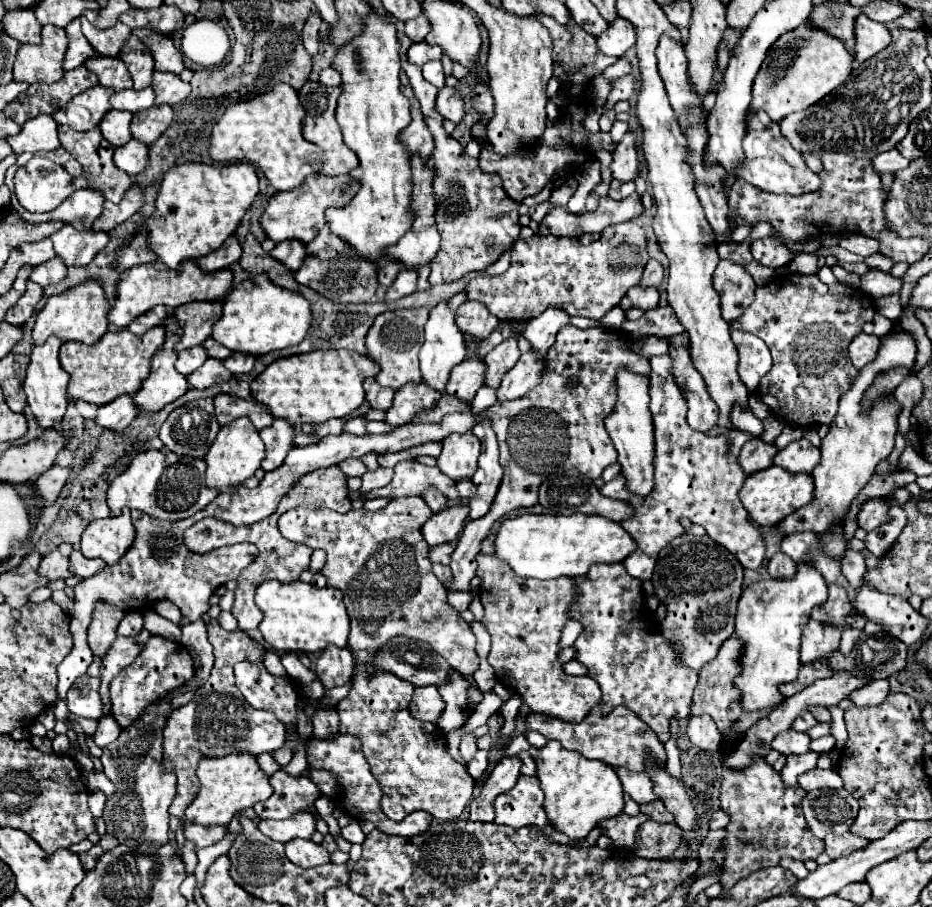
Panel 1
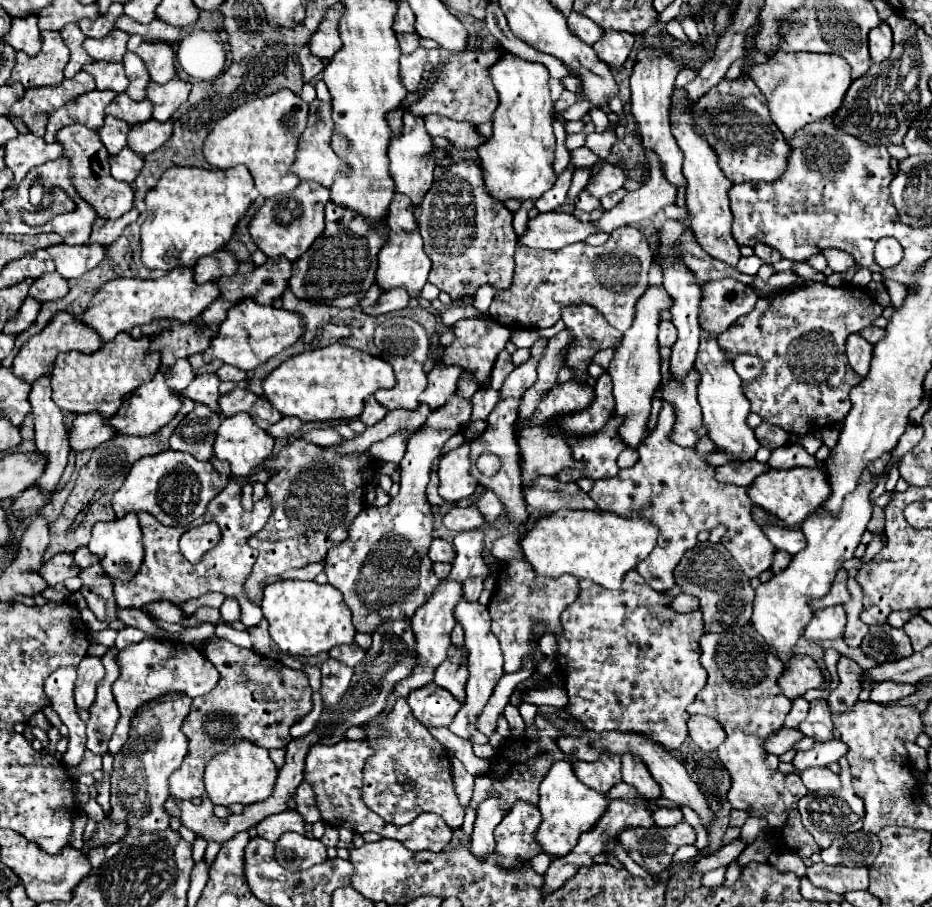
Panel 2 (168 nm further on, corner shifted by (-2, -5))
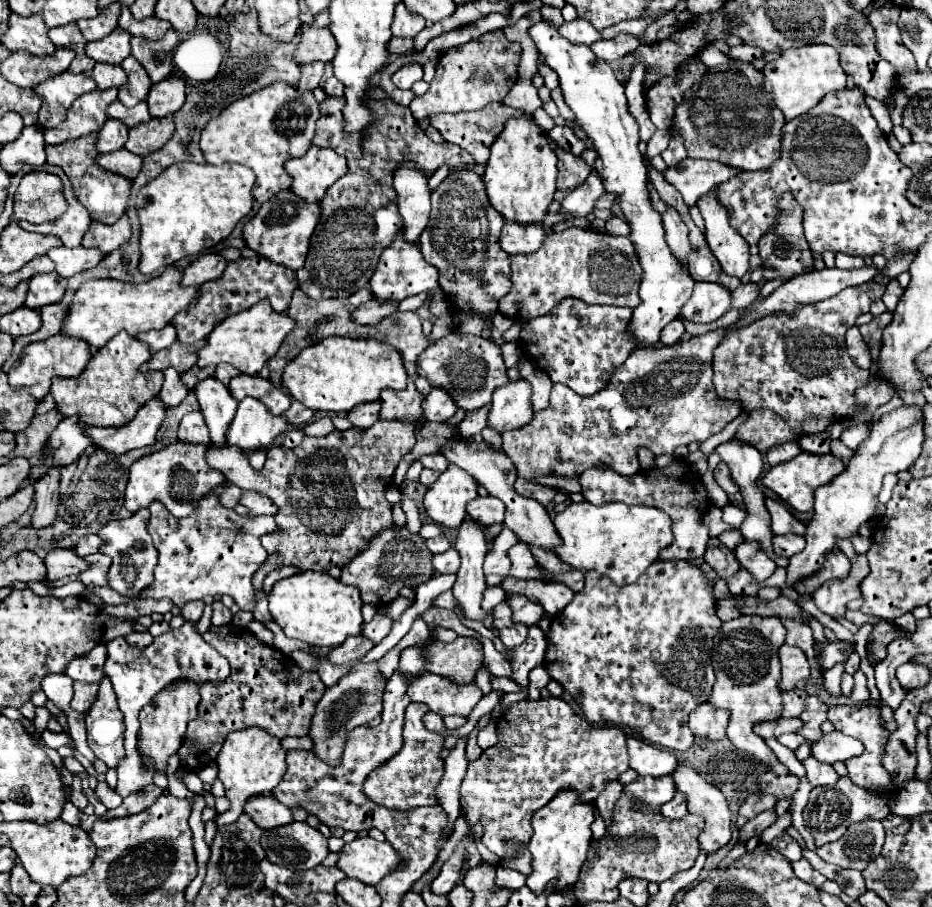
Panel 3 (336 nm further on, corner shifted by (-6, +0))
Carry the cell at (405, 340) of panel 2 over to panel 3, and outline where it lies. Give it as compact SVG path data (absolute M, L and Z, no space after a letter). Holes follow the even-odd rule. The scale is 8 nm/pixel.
M412 379L408 381L408 387L404 391L386 389L380 395L380 403L382 403L380 419L386 419L386 421L398 419L398 421L418 423L418 421L424 419L422 417L422 407L420 407L422 399L424 399L424 395L418 393Z

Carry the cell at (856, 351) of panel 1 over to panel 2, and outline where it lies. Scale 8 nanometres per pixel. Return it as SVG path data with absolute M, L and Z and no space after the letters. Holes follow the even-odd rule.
M852 334L846 342L846 356L848 356L848 364L860 374L866 376L870 370L870 362L872 362L872 352L874 346L868 344L866 338L862 338L860 334Z

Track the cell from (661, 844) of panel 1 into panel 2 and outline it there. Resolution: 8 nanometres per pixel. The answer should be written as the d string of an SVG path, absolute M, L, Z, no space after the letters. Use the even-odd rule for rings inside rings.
M688 822L670 828L626 828L618 838L628 856L652 876L664 872L670 866L674 852L682 844L694 844L694 840L696 832Z

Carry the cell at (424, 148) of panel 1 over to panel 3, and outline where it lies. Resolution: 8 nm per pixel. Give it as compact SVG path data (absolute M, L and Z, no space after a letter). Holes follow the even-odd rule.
M404 163L404 167L394 173L394 189L398 193L398 213L404 219L402 235L408 243L416 243L430 219L428 181L412 163Z

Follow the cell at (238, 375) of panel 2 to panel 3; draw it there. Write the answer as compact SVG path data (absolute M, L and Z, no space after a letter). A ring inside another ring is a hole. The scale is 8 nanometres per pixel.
M220 363L220 365L216 367L216 379L222 381L224 385L228 385L230 379L236 377L236 373L238 373L236 367L232 367L232 365L228 365L228 363Z

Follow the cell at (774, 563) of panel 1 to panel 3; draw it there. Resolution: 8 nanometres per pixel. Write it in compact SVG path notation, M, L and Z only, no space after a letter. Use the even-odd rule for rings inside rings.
M776 535L774 537L774 553L782 557L792 557L804 549L804 537L802 535Z

